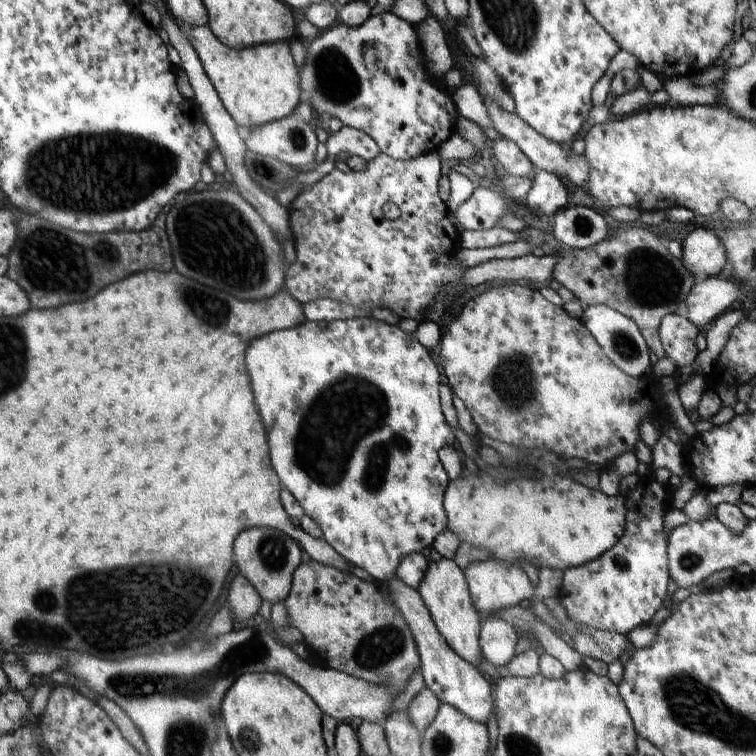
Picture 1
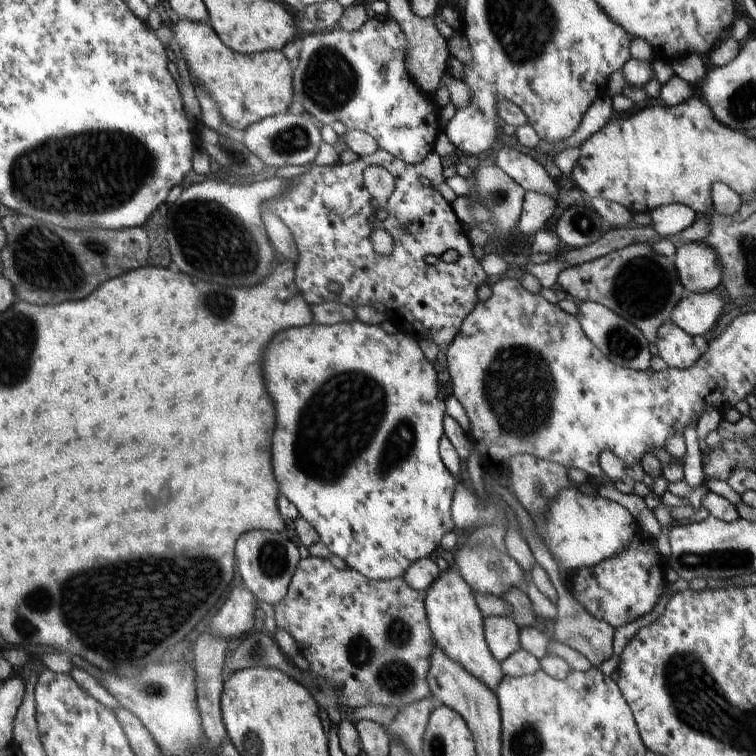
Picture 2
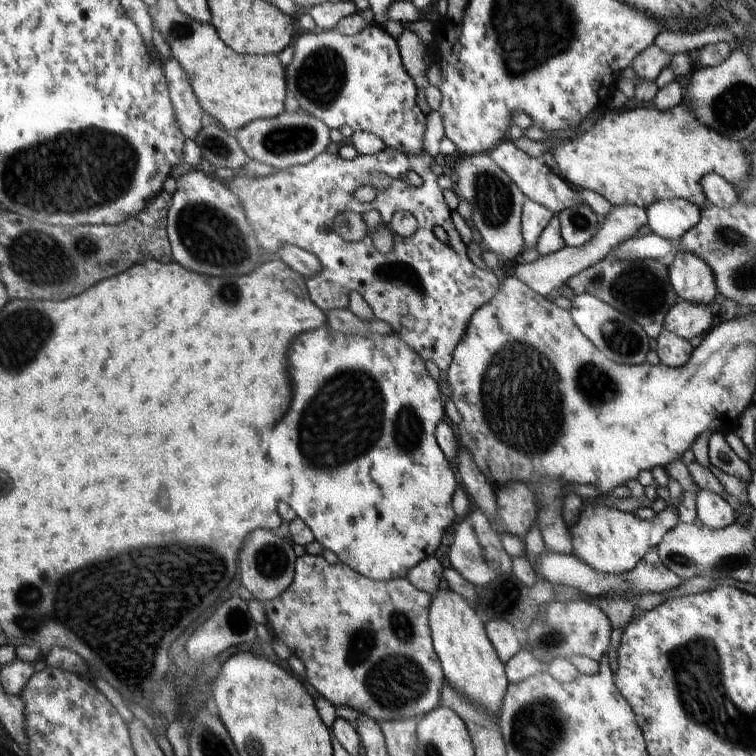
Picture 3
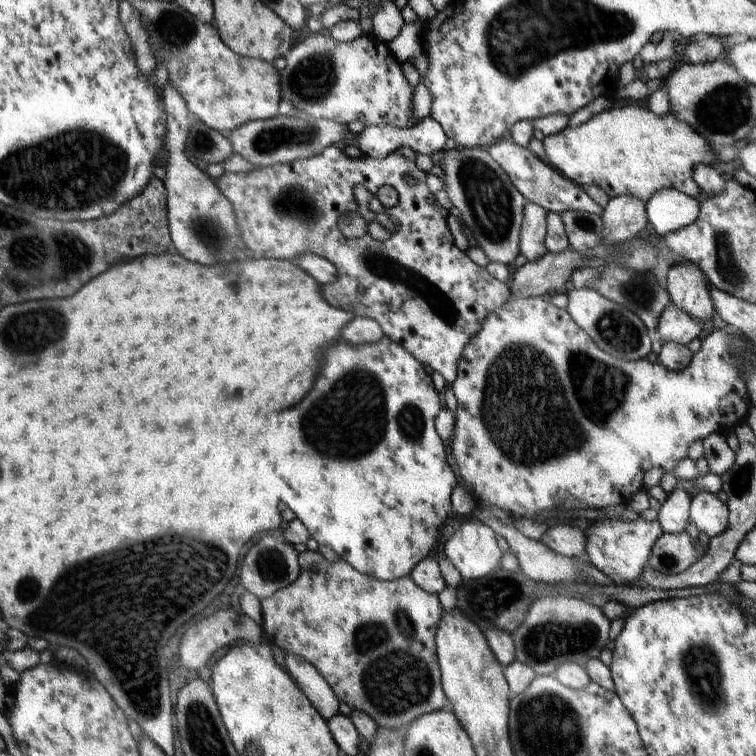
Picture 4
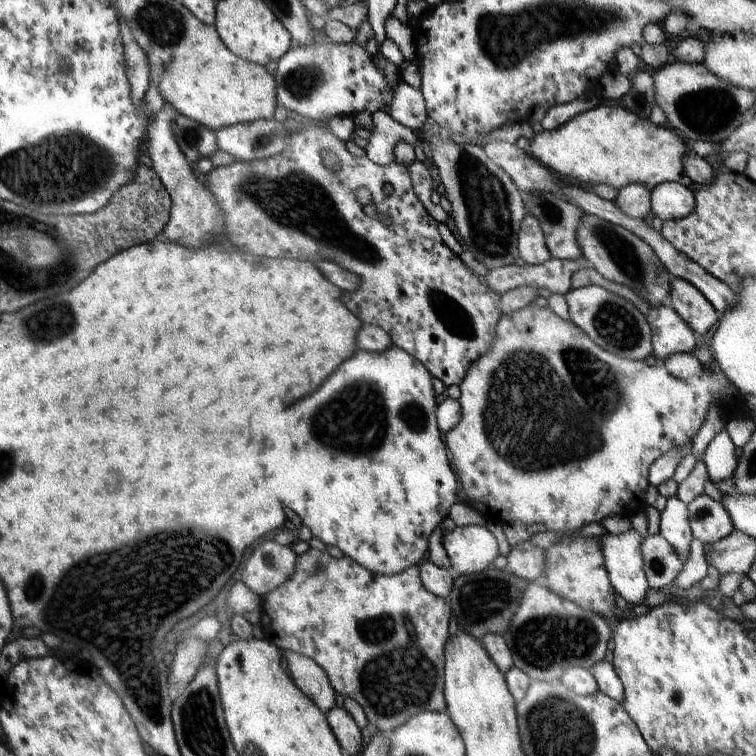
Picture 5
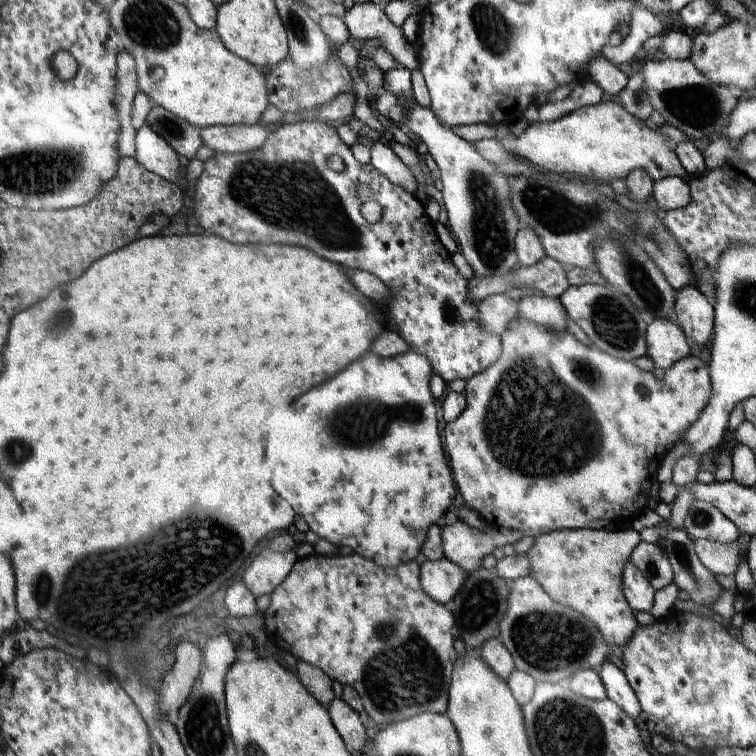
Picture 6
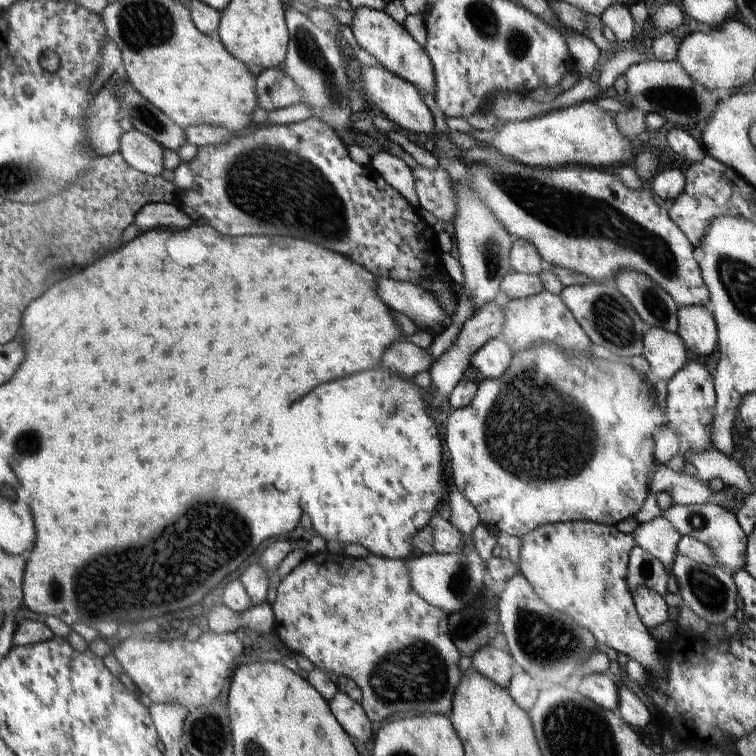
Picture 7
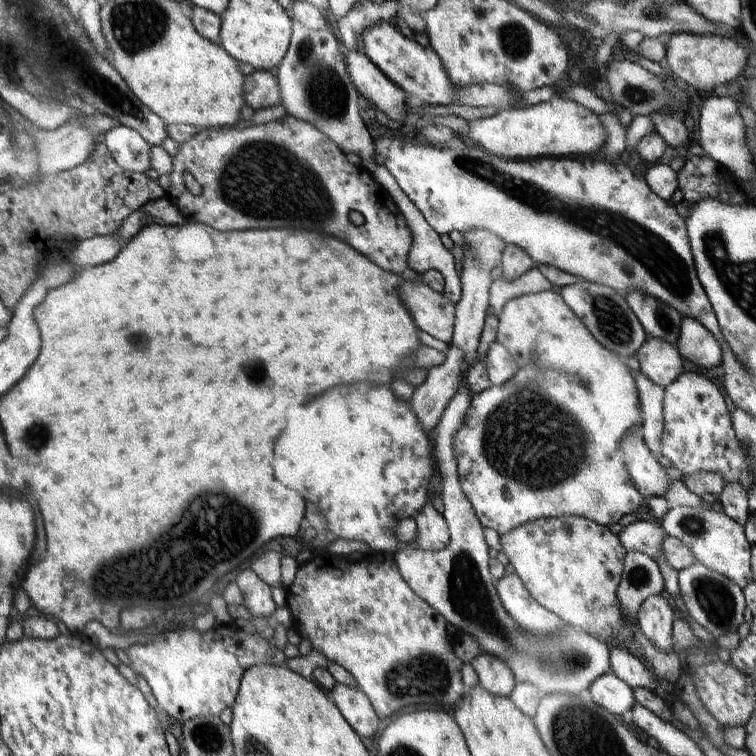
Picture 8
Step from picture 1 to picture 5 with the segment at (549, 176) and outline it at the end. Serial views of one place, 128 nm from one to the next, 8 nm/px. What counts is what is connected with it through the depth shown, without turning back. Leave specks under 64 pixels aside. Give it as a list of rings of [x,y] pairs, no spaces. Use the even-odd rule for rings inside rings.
[[[530,214],[522,220],[517,237],[517,250],[526,265],[537,266],[552,258],[540,224]]]

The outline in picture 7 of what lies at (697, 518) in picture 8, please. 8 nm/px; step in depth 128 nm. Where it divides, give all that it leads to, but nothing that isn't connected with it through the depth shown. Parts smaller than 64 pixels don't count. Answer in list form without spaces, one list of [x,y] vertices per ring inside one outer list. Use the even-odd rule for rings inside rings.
[[[717,504],[672,505],[661,516],[666,518],[682,535],[696,538],[712,550],[714,558],[725,570],[736,572],[745,568],[747,535],[736,521],[736,515]]]

